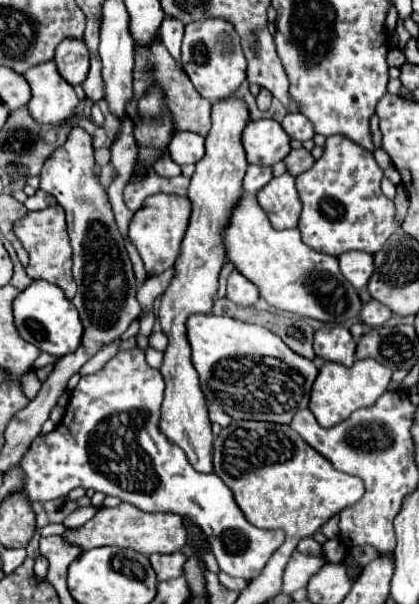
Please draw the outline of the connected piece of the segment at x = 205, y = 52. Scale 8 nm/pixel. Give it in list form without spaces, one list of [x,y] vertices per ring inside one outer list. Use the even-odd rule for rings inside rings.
[[[217,17],[217,19],[203,19],[185,25],[185,37],[183,37],[183,49],[181,49],[181,61],[183,69],[193,81],[195,89],[207,97],[207,99],[227,99],[231,97],[239,85],[247,77],[247,61],[241,51],[239,35],[229,25],[229,21]],[[219,43],[229,43],[229,45],[219,45]]]

